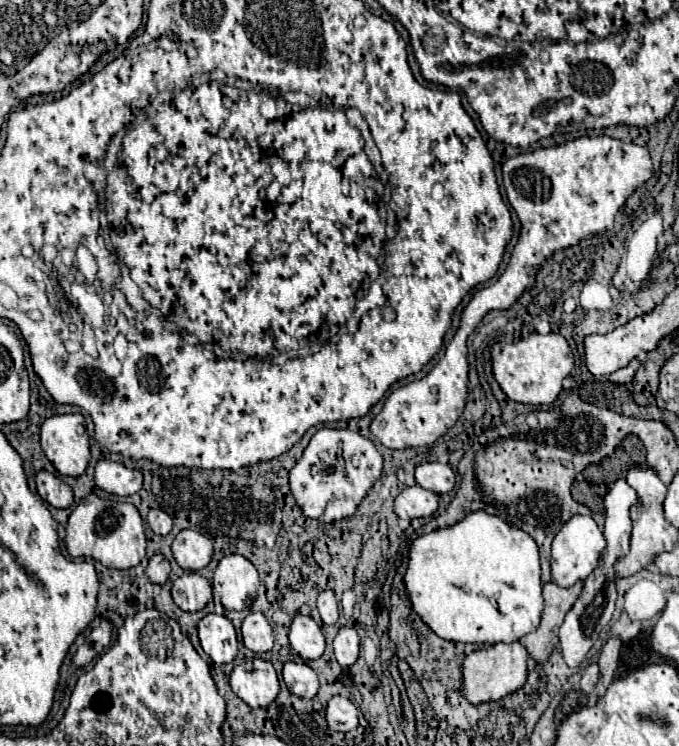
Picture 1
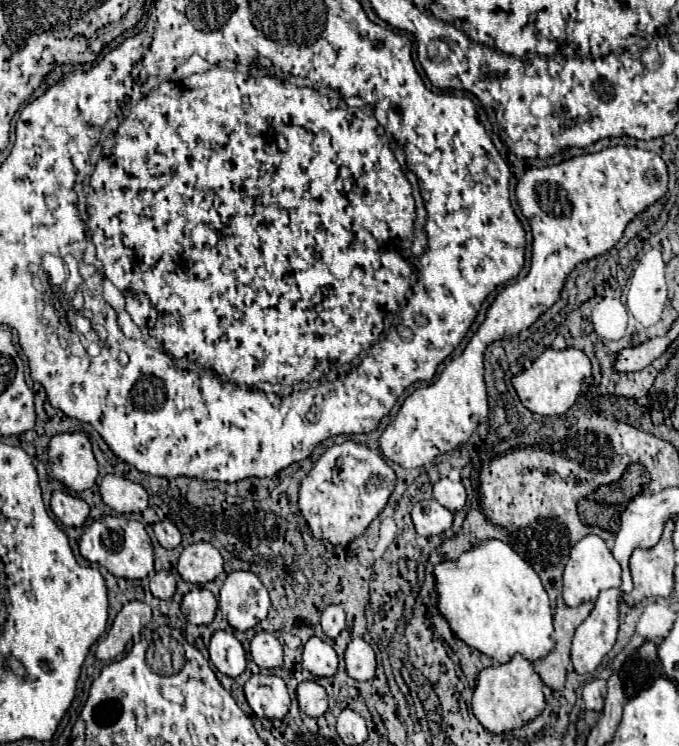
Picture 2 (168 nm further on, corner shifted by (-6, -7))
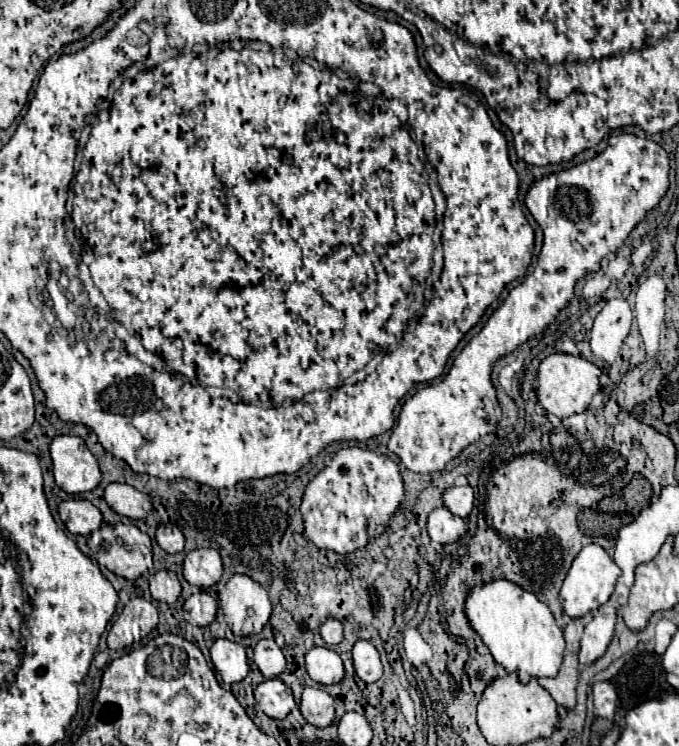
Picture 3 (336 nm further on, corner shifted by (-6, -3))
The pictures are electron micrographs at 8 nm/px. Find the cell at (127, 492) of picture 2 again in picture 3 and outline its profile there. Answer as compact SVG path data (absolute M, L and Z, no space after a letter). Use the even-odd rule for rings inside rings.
M111 482L105 486L105 500L107 504L121 516L127 516L131 520L141 520L151 514L151 500L145 492L139 492L137 488L121 482Z

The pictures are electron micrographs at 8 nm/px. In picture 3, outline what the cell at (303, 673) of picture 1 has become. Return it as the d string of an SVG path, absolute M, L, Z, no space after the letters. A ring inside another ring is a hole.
M305 686L303 696L301 696L301 714L305 716L307 722L311 722L319 728L329 726L335 718L333 698L321 688Z

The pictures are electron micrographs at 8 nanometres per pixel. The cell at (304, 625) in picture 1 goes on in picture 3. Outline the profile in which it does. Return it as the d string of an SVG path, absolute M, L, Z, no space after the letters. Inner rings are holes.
M313 646L305 654L305 666L317 684L337 684L345 674L339 654L327 646Z

